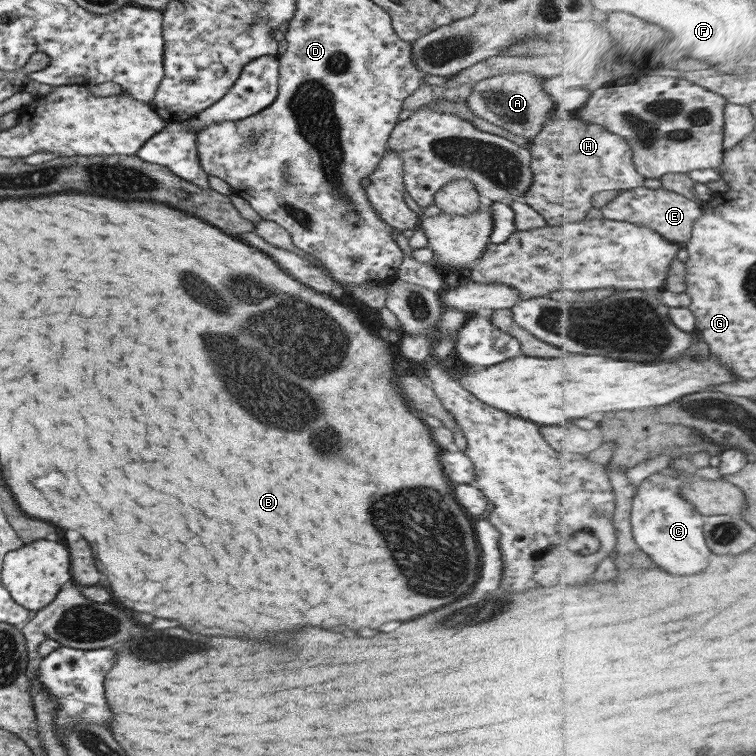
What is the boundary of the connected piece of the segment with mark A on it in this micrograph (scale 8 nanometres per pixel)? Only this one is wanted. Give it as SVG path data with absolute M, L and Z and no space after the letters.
M514 71L474 83L466 104L474 114L516 136L531 140L550 119L556 107L543 89L544 79L534 73Z

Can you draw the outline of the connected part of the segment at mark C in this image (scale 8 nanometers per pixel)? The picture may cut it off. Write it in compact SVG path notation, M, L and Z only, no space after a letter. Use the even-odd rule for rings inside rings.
M711 466L702 469L692 468L686 471L675 470L654 473L639 486L633 506L634 534L636 540L641 544L642 551L650 554L656 560L656 564L660 564L664 570L668 570L672 574L682 574L682 576L704 572L710 566L710 556L712 556L712 548L708 546L709 542L705 535L706 516L696 508L695 504L683 497L684 485L687 485L692 480L688 475L689 471L695 471L697 479L699 479L700 475L706 475L709 480L724 478L720 467Z

